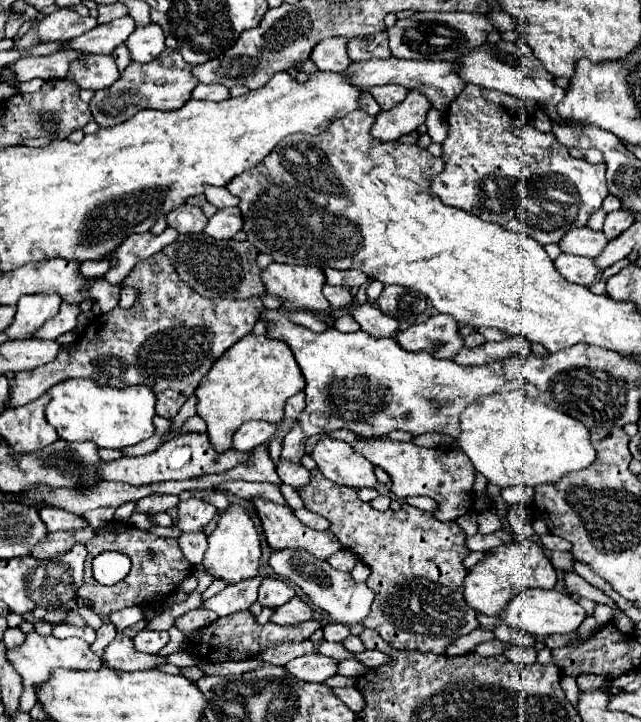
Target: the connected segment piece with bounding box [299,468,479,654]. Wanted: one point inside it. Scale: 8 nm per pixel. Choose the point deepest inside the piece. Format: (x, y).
(417, 570)

